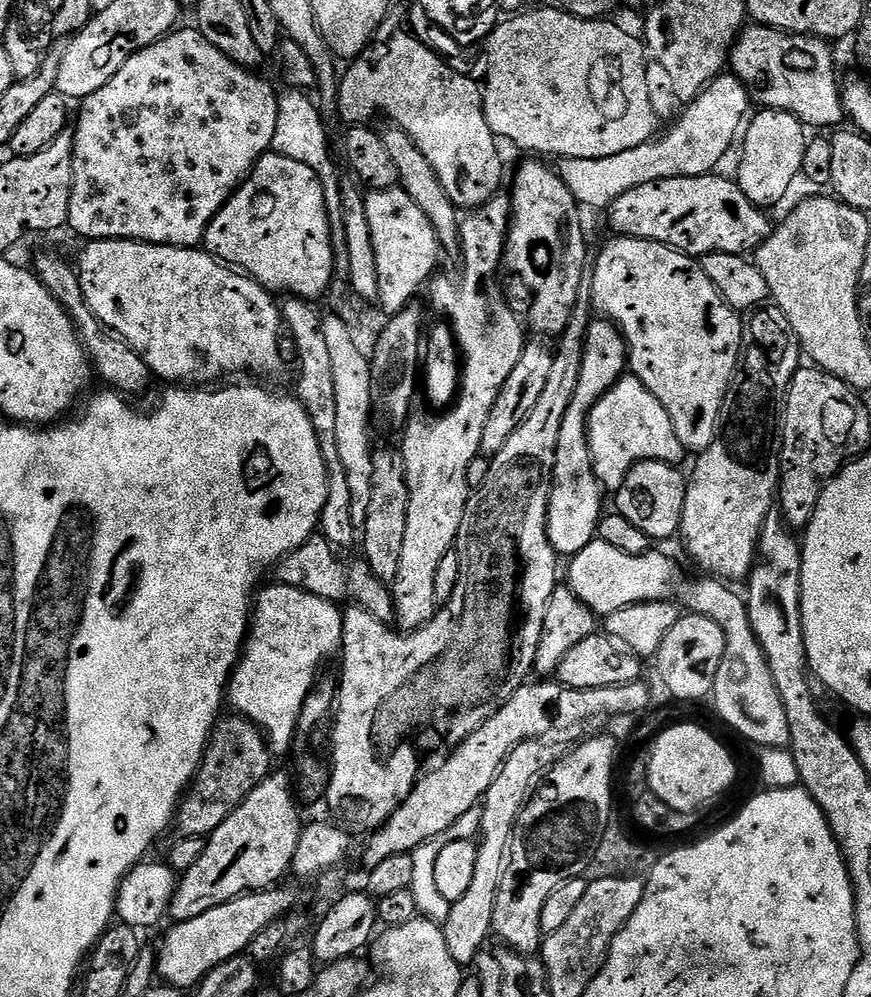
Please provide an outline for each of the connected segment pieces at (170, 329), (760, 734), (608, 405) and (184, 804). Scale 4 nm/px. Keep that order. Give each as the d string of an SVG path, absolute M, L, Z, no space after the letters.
M90 240L83 245L80 252L80 264L78 263L78 275L82 294L86 298L86 306L90 306L92 313L106 326L118 330L122 338L134 351L150 366L153 377L169 380L172 386L212 386L224 376L224 372L264 372L272 368L280 360L280 332L282 336L281 305L277 297L264 288L251 276L229 266L220 263L209 252L195 248L175 248L169 244L143 244L141 240Z
M599 538L571 557L569 564L568 587L580 601L590 606L597 617L606 618L634 604L675 599L689 613L717 622L723 630L724 646L710 701L719 718L758 748L787 749L790 746L786 710L773 684L765 654L750 626L747 601L741 593L736 594L730 589L733 587L716 578L704 576L702 580L692 580L684 576L677 564L662 552L650 550L642 555L625 554Z
M621 376L602 399L592 408L588 416L588 449L592 452L592 469L601 485L615 494L622 486L626 474L644 460L661 460L664 464L683 465L686 453L678 434L674 434L674 422L666 414L666 406L642 386L637 376Z
M239 714L231 715L216 721L212 737L208 739L208 749L204 751L204 761L200 763L195 780L178 805L174 828L181 837L211 836L248 797L250 790L254 790L254 786L258 786L258 782L262 782L273 771L274 757L268 748L265 733L247 718Z

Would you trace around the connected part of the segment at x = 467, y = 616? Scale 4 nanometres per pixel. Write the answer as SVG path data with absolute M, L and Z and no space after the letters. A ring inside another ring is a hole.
M585 270L582 274L582 286L578 290L578 298L575 306L572 307L572 317L568 319L568 325L558 337L558 343L555 345L554 355L552 357L552 365L550 366L550 379L546 381L546 386L542 389L542 394L538 398L538 402L534 402L534 410L530 410L530 414L526 414L526 418L522 422L522 426L518 426L518 430L514 430L514 434L510 434L510 438L506 438L506 446L502 446L502 450L498 450L498 454L491 457L489 463L489 473L486 474L485 482L480 488L475 489L469 495L468 505L462 514L462 526L456 535L454 550L460 555L460 577L458 578L458 586L454 586L454 594L448 599L447 604L443 605L437 611L436 615L428 621L427 624L417 628L411 634L399 634L395 636L389 625L382 623L378 618L374 618L372 612L366 611L359 606L348 606L343 609L342 615L342 638L340 639L340 648L342 655L340 660L340 676L338 675L338 695L336 698L336 706L334 709L334 723L332 728L332 760L330 759L330 775L328 778L328 791L326 793L326 805L333 812L335 823L339 827L347 830L349 833L364 832L363 834L371 834L380 828L392 816L394 810L402 803L409 794L412 793L412 787L416 785L416 781L422 775L420 767L423 764L432 766L439 765L448 759L449 755L456 751L456 747L468 737L474 734L474 730L478 730L478 726L482 726L485 722L502 707L525 682L518 682L520 676L508 676L508 666L506 666L506 642L508 642L508 634L502 632L502 628L508 628L508 618L510 618L510 604L512 604L512 580L514 580L514 538L518 534L518 530L522 530L520 526L524 524L524 516L526 512L532 512L532 504L534 506L548 506L550 498L550 490L552 489L552 475L554 474L554 466L556 465L556 451L558 450L558 434L562 434L562 422L566 418L566 410L570 410L572 399L574 398L574 390L578 388L578 374L582 370L582 354L584 353L584 339L586 338L586 330L588 325L594 319L594 309L592 306L592 274L591 271Z

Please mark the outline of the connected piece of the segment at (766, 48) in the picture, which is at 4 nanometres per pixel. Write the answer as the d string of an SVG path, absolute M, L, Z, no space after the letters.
M748 26L732 45L730 72L743 82L751 99L760 106L794 114L809 129L832 130L845 123L846 113L842 84L836 81L836 64L828 48L829 41L818 36L794 36L777 28Z

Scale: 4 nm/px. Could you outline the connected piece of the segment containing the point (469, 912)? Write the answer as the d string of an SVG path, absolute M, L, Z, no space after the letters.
M527 740L513 748L484 795L482 807L478 812L480 831L474 878L471 879L466 894L451 903L450 914L442 922L450 958L454 958L454 962L462 966L475 965L478 954L485 951L487 944L484 943L487 942L488 936L490 940L493 935L492 919L498 898L498 886L504 877L504 866L510 856L512 834L516 831L520 811L528 803L530 793L545 779L548 769L558 759L558 752L547 748L546 745L547 743L539 740Z

